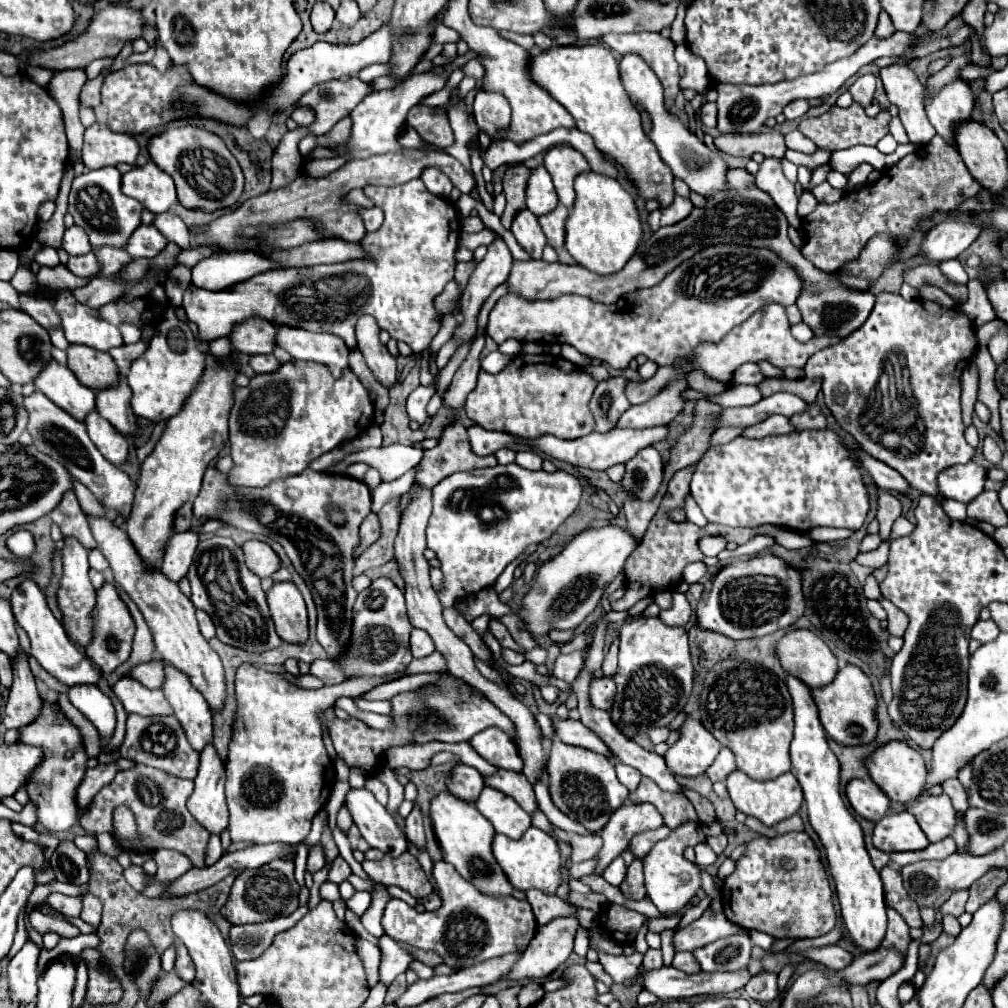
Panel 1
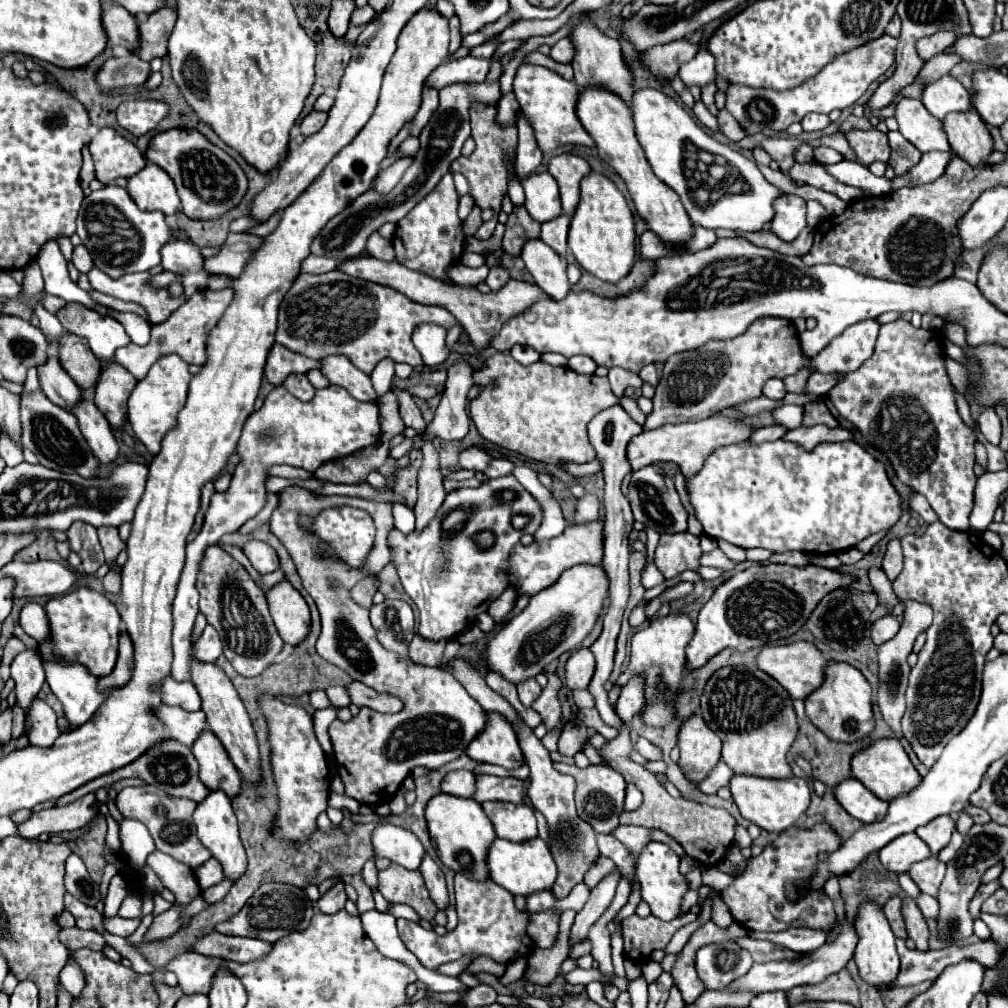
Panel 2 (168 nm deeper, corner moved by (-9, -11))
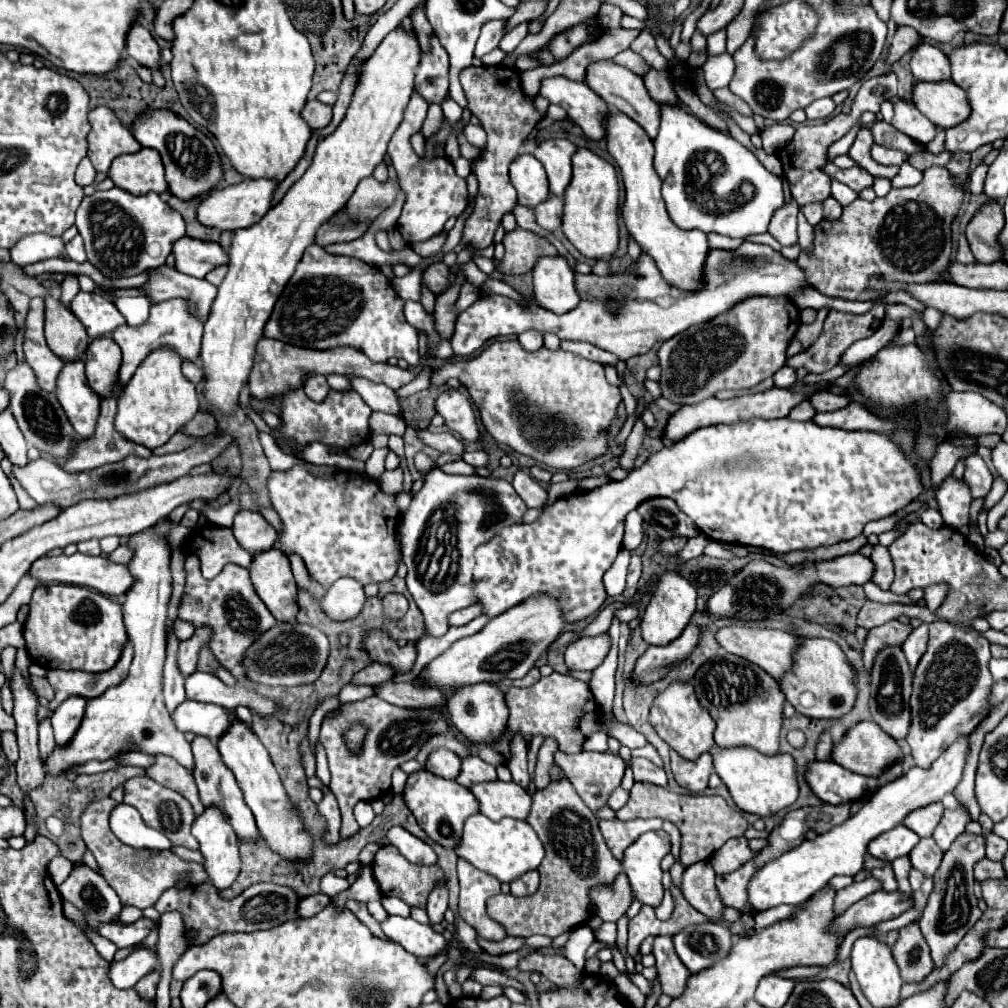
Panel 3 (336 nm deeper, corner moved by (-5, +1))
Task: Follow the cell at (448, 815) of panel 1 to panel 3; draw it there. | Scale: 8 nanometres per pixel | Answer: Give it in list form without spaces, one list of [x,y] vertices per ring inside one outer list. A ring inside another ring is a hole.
[[[419,770],[409,774],[405,790],[403,790],[403,800],[417,818],[417,824],[429,834],[429,838],[445,848],[455,848],[457,840],[461,838],[463,832],[463,822],[473,814],[479,812],[477,798],[471,794],[471,790],[461,788],[455,780],[445,780],[439,778],[427,770]]]

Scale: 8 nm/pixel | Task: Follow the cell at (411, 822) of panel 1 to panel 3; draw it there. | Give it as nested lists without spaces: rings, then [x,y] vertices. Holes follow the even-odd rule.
[[[437,886],[437,888],[431,892],[429,902],[427,902],[427,914],[429,914],[431,924],[443,922],[445,910],[447,910],[447,888]]]

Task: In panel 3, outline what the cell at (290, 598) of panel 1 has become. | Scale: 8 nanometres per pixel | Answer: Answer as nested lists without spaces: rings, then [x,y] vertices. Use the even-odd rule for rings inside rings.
[[[277,548],[257,552],[253,554],[249,572],[255,592],[265,602],[269,612],[279,622],[295,620],[299,604],[297,604],[297,584],[291,574],[289,558]]]

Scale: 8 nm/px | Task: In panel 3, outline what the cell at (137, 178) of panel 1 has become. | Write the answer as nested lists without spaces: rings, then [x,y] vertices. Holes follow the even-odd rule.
[[[141,148],[135,154],[123,154],[113,160],[109,168],[109,178],[117,188],[133,196],[147,192],[161,194],[167,190],[161,158],[151,148]]]

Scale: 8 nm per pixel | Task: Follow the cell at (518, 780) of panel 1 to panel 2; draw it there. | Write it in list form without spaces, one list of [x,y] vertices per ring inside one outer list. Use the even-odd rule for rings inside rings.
[[[477,776],[477,792],[475,800],[477,802],[487,802],[487,800],[499,800],[499,802],[513,802],[513,804],[523,804],[525,796],[525,780],[507,776]]]

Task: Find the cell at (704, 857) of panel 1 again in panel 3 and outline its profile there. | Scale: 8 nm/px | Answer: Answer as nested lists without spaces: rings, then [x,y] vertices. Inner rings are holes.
[[[657,936],[653,942],[653,956],[657,960],[655,966],[661,992],[671,998],[681,996],[691,972],[681,964],[681,960],[677,960],[677,954],[673,952],[673,940],[669,936]]]

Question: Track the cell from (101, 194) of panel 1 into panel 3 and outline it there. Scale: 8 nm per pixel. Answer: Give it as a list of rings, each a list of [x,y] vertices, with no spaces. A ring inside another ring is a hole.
[[[95,190],[93,196],[85,196],[75,222],[79,234],[85,240],[87,260],[105,278],[131,278],[151,268],[161,268],[173,250],[173,242],[185,236],[185,222],[179,212],[169,208],[159,194],[149,192],[133,196],[125,190]]]

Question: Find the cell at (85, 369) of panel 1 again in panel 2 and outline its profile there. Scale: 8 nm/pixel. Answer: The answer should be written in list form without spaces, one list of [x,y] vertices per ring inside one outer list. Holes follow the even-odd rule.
[[[63,334],[59,340],[59,360],[67,374],[79,384],[79,388],[95,388],[97,378],[101,376],[101,362],[93,356],[91,348],[73,334]]]

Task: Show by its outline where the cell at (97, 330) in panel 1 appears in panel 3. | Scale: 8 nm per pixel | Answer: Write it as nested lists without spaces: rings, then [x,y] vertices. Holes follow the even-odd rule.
[[[79,292],[71,302],[71,312],[81,320],[91,338],[107,336],[125,322],[113,302],[93,292]]]

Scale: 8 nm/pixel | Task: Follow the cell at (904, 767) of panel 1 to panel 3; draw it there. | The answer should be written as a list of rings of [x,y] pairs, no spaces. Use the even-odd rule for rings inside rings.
[[[859,722],[845,732],[845,736],[833,746],[831,760],[839,766],[865,774],[877,776],[887,764],[893,764],[901,756],[897,742],[885,736],[873,722]]]

